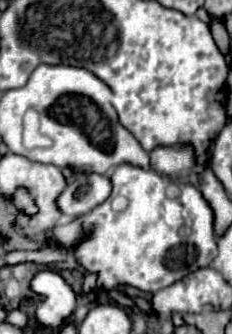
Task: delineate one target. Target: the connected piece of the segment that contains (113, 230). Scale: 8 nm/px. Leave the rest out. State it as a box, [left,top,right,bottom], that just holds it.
[40,165,216,293]

